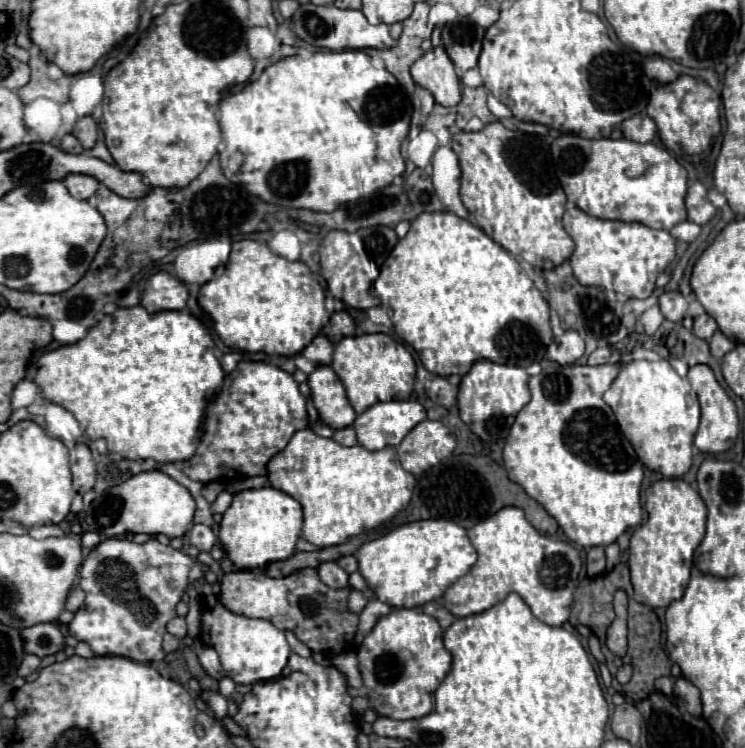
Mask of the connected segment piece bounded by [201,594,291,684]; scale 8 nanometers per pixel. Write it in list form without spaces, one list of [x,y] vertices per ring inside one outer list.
[[[203,596],[203,628],[209,636],[209,644],[217,650],[225,674],[237,684],[255,684],[259,680],[271,680],[287,666],[291,648],[285,632],[275,628],[269,620],[239,616],[223,608],[217,596]]]

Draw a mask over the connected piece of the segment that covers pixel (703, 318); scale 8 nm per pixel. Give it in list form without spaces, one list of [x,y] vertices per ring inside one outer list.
[[[701,314],[695,318],[693,324],[693,334],[699,336],[701,340],[709,340],[713,336],[713,332],[717,330],[717,322],[709,316],[709,314]]]

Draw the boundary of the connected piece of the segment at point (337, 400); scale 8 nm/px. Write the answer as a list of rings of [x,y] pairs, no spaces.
[[[331,366],[315,368],[315,372],[309,374],[307,382],[311,386],[315,408],[329,428],[341,430],[355,422],[357,414],[349,404],[347,392]]]

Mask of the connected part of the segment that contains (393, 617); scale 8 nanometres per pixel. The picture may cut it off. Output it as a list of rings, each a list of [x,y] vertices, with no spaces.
[[[393,608],[393,612],[383,616],[365,636],[357,658],[363,676],[363,694],[369,698],[371,710],[393,720],[413,720],[427,716],[433,710],[433,694],[451,668],[451,654],[443,646],[443,630],[439,628],[437,620],[409,608]]]

